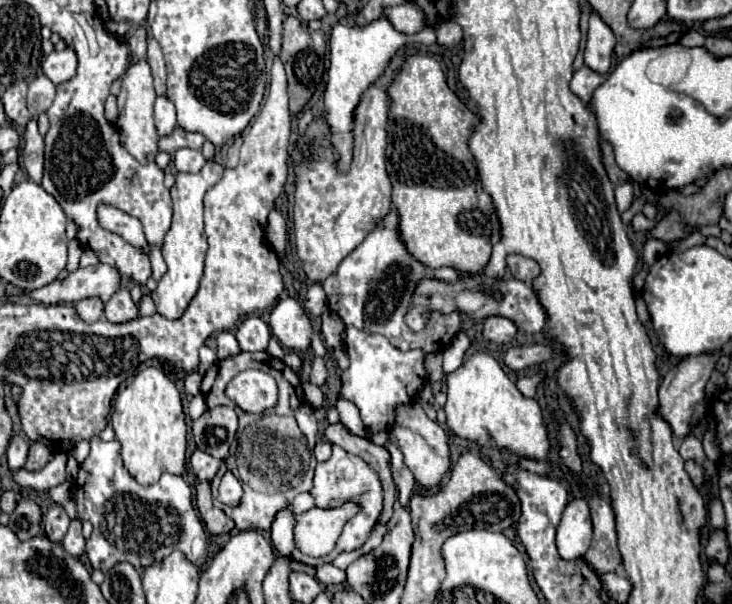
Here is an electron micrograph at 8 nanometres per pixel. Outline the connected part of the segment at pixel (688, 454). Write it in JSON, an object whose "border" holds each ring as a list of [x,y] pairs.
{"border":[[[687,436],[679,448],[681,456],[687,460],[687,458],[693,458],[693,456],[705,456],[703,454],[703,448],[701,448],[701,440],[697,440],[695,436]]]}

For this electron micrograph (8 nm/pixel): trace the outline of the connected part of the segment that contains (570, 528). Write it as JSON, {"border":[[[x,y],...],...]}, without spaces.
{"border":[[[573,498],[565,508],[563,512],[563,518],[561,518],[561,524],[557,526],[557,536],[555,536],[555,542],[557,542],[557,550],[559,550],[559,556],[563,560],[575,560],[575,558],[581,558],[585,556],[589,544],[591,544],[591,538],[593,538],[593,526],[589,522],[589,506],[585,502],[585,498]]]}

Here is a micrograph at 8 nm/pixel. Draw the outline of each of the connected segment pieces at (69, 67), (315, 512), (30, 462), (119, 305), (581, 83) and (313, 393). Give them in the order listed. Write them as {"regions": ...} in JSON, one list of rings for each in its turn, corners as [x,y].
{"regions":[[[[67,46],[65,50],[53,50],[49,56],[45,56],[45,58],[41,60],[41,68],[43,68],[45,76],[47,76],[53,84],[67,82],[69,78],[73,78],[75,70],[77,70],[75,50],[73,50],[71,46]]],[[[353,502],[343,504],[337,510],[311,508],[307,514],[296,516],[294,528],[295,546],[311,558],[323,558],[335,548],[335,540],[340,536],[343,526],[357,514]]],[[[35,442],[33,444],[33,456],[29,456],[27,458],[27,464],[25,464],[25,470],[29,470],[29,472],[37,472],[37,470],[41,470],[49,460],[51,460],[51,450],[45,446],[45,444],[41,444],[41,442]]],[[[121,288],[117,294],[113,294],[113,298],[105,304],[105,318],[109,322],[121,324],[121,322],[129,322],[133,318],[139,316],[139,310],[135,306],[135,302],[131,300],[131,294],[127,288]]],[[[581,66],[577,72],[573,72],[573,80],[571,80],[571,90],[573,94],[577,94],[585,104],[589,104],[591,94],[597,86],[601,86],[601,82],[605,80],[605,76],[589,70],[587,66]]],[[[309,384],[309,386],[305,386],[305,398],[307,398],[307,402],[313,406],[313,408],[321,408],[323,406],[323,392],[321,392],[321,388],[319,386],[315,386],[315,384]]]]}

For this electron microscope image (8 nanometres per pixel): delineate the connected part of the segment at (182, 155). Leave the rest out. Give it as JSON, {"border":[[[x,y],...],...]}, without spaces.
{"border":[[[183,148],[183,150],[175,152],[173,162],[175,162],[175,168],[179,172],[199,172],[203,168],[203,164],[205,164],[205,158],[203,158],[201,150]]]}

